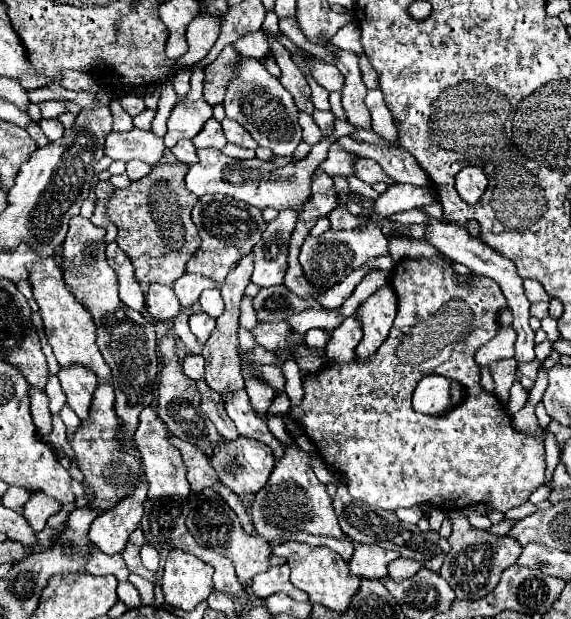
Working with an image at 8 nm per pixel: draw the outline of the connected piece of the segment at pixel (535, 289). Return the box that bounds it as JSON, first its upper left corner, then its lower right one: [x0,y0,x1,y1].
[525,280,551,302]

